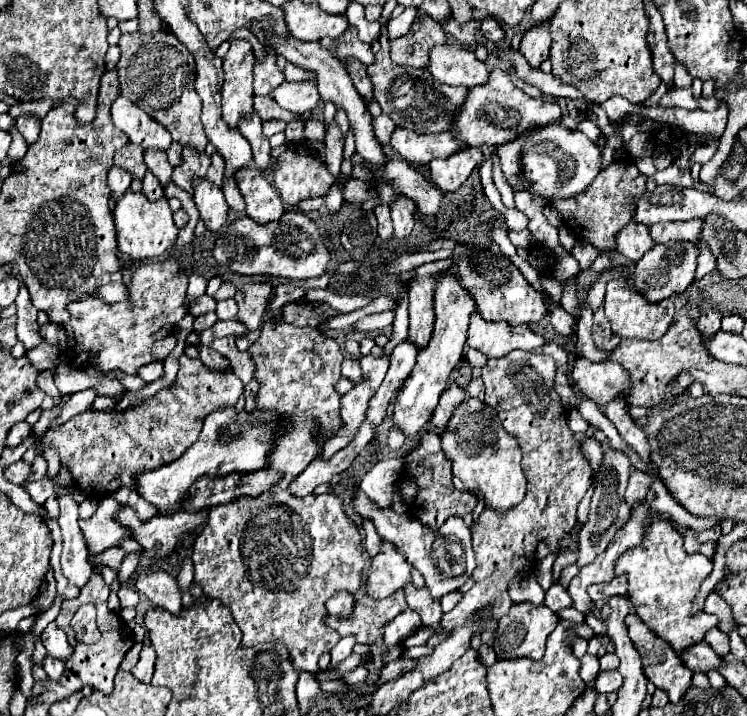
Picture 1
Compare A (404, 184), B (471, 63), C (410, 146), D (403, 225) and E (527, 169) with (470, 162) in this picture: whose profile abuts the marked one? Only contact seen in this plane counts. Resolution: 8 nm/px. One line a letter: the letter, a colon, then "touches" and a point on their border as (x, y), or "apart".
A: touches (434, 184)
B: apart
C: touches (449, 155)
D: apart
E: apart

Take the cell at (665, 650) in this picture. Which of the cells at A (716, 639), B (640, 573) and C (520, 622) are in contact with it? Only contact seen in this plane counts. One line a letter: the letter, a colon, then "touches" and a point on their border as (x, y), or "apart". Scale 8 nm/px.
A: apart
B: touches (656, 632)
C: apart

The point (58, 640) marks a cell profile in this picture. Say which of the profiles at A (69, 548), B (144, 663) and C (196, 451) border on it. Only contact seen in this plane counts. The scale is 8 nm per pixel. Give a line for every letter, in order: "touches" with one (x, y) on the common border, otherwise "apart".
A: apart
B: apart
C: apart

